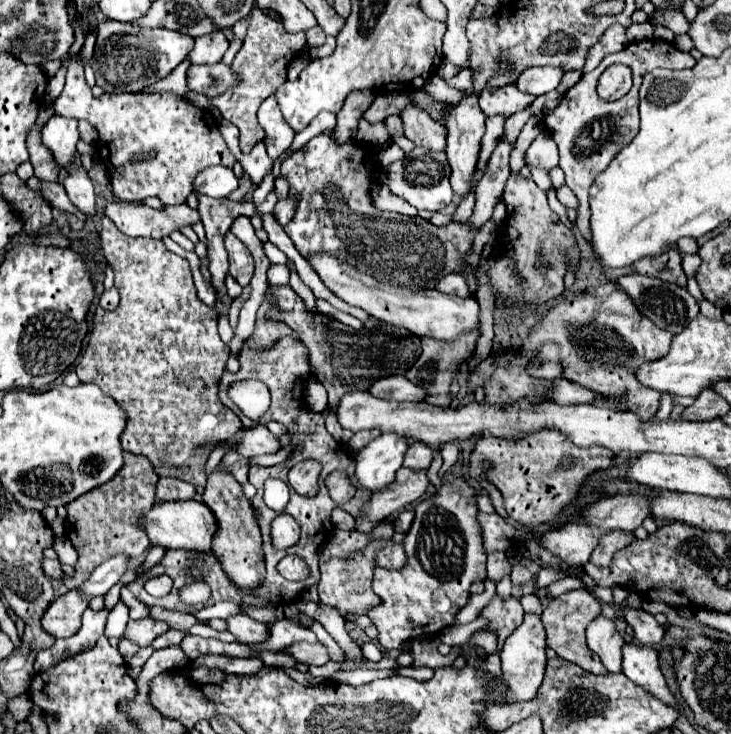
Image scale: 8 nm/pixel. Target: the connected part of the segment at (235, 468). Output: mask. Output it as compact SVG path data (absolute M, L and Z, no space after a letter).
M227 453L221 461L221 467L231 473L241 485L247 483L247 471L249 471L249 461L245 457L241 457L239 453Z

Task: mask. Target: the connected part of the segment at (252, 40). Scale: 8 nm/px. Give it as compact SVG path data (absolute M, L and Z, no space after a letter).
M253 9L249 15L249 29L243 41L243 47L235 55L231 69L237 73L237 85L231 85L229 91L217 95L217 97L201 97L199 93L187 91L183 99L197 107L219 107L223 117L231 121L239 131L239 143L241 151L249 153L251 147L263 139L263 129L257 123L257 109L265 97L269 97L269 91L275 91L281 83L285 83L285 61L293 61L301 49L305 47L305 33L287 33L283 25L269 15L265 15L261 9Z

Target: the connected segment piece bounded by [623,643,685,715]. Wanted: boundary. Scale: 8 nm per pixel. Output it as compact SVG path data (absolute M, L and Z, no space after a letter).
M635 643L623 645L623 673L643 689L649 689L653 697L663 701L669 707L675 707L679 715L685 715L683 705L677 701L677 697L669 691L665 677L661 675L657 667L657 653L653 649L637 647Z

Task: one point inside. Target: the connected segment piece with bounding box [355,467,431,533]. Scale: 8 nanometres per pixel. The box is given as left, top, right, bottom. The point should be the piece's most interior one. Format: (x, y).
(410, 485)

